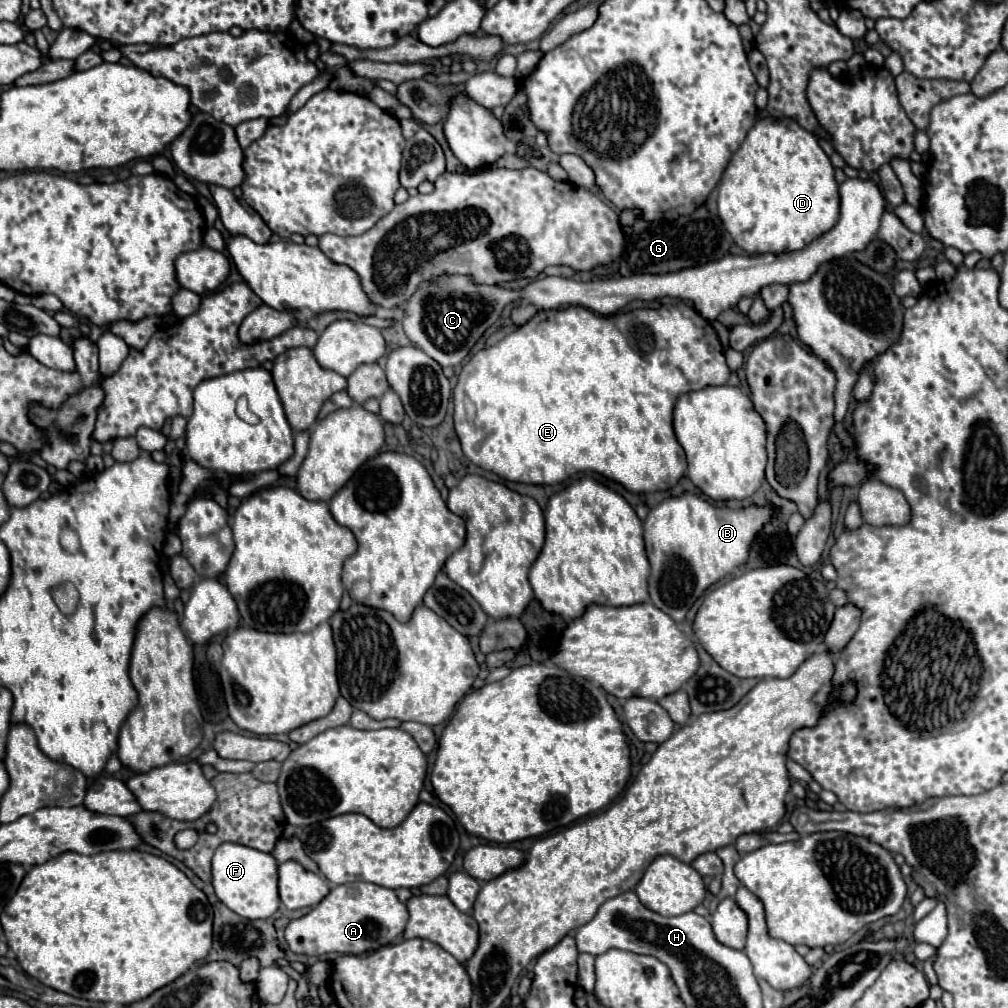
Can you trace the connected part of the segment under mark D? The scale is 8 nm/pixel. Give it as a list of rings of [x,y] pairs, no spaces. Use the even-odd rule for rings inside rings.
[[[760,119],[746,135],[718,183],[718,215],[734,243],[750,253],[790,253],[830,231],[838,221],[838,185],[816,137],[794,119]]]

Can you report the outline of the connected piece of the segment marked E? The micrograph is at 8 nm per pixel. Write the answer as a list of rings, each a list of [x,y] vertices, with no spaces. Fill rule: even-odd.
[[[686,303],[660,307],[662,327],[660,327],[660,335],[656,339],[656,351],[654,351],[652,361],[644,361],[636,351],[632,351],[632,347],[628,347],[626,329],[622,327],[622,323],[630,321],[630,319],[632,319],[632,311],[618,312],[616,315],[610,315],[610,317],[594,315],[586,307],[538,311],[538,315],[534,319],[530,319],[526,325],[522,325],[516,331],[512,331],[510,335],[506,335],[500,343],[486,347],[482,351],[478,351],[476,355],[472,355],[470,361],[462,367],[462,373],[460,373],[458,383],[454,387],[454,425],[456,425],[456,433],[460,437],[464,455],[474,465],[478,465],[486,471],[494,471],[502,479],[514,481],[514,483],[554,485],[554,483],[560,483],[571,478],[578,472],[593,471],[616,481],[616,483],[622,483],[632,493],[654,493],[654,491],[666,491],[666,489],[674,487],[680,481],[680,477],[684,475],[684,469],[686,469],[684,449],[676,441],[674,429],[672,429],[674,403],[682,393],[698,391],[698,389],[710,387],[710,385],[726,385],[726,381],[730,377],[730,369],[724,361],[724,351],[722,351],[722,345],[718,341],[716,331],[712,329],[712,325],[704,317],[698,315],[698,311],[694,307],[690,307]],[[708,343],[712,343],[714,353],[708,351]]]

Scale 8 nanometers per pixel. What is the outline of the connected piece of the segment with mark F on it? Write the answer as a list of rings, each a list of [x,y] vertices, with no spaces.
[[[222,843],[212,857],[212,887],[216,897],[244,919],[268,919],[280,905],[276,859],[238,843]]]

